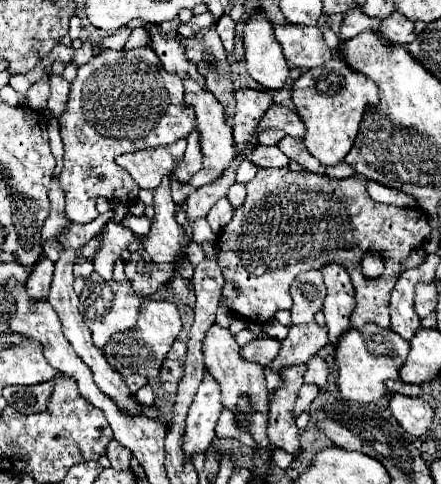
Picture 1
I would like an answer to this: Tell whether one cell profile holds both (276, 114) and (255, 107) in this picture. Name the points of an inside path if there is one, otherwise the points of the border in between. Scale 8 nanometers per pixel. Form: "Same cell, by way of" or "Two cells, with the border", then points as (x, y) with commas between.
Two cells, with the border (245, 151), (245, 146), (255, 134), (261, 117), (274, 103)

